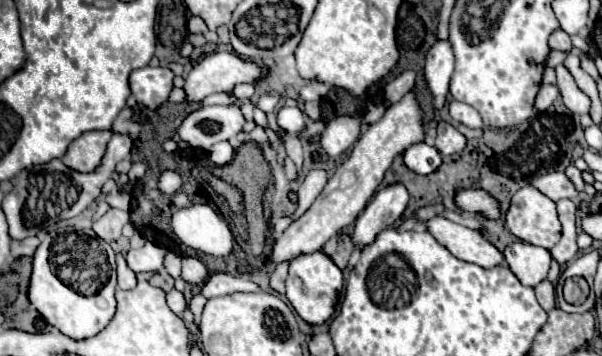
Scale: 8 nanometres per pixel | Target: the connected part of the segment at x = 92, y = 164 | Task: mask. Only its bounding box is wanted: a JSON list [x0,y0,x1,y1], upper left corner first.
[63,130,111,172]

